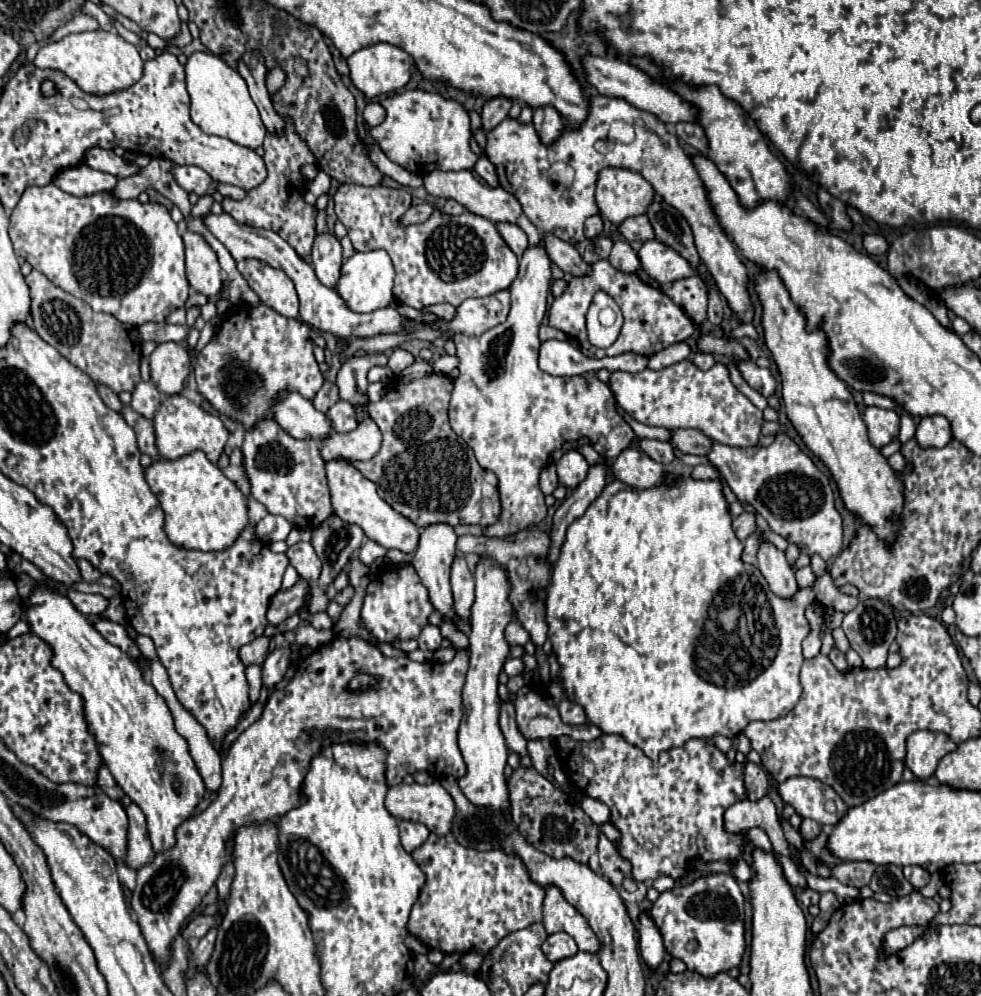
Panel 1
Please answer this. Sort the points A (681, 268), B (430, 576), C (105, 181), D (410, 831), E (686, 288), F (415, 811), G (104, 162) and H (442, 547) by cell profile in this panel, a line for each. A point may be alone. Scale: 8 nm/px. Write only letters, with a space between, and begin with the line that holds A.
A
B H
C
D
E
F
G

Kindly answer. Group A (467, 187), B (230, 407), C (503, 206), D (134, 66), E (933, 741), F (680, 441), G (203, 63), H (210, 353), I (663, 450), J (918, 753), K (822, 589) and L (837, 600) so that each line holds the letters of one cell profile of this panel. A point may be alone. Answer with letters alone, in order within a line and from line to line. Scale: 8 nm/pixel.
A C
B H
D
E J
F
G
I
K L

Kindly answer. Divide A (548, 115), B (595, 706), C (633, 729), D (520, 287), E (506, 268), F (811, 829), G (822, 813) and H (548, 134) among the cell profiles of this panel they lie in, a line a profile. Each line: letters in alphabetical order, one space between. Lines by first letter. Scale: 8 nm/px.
A H
B C
D
E
F
G

